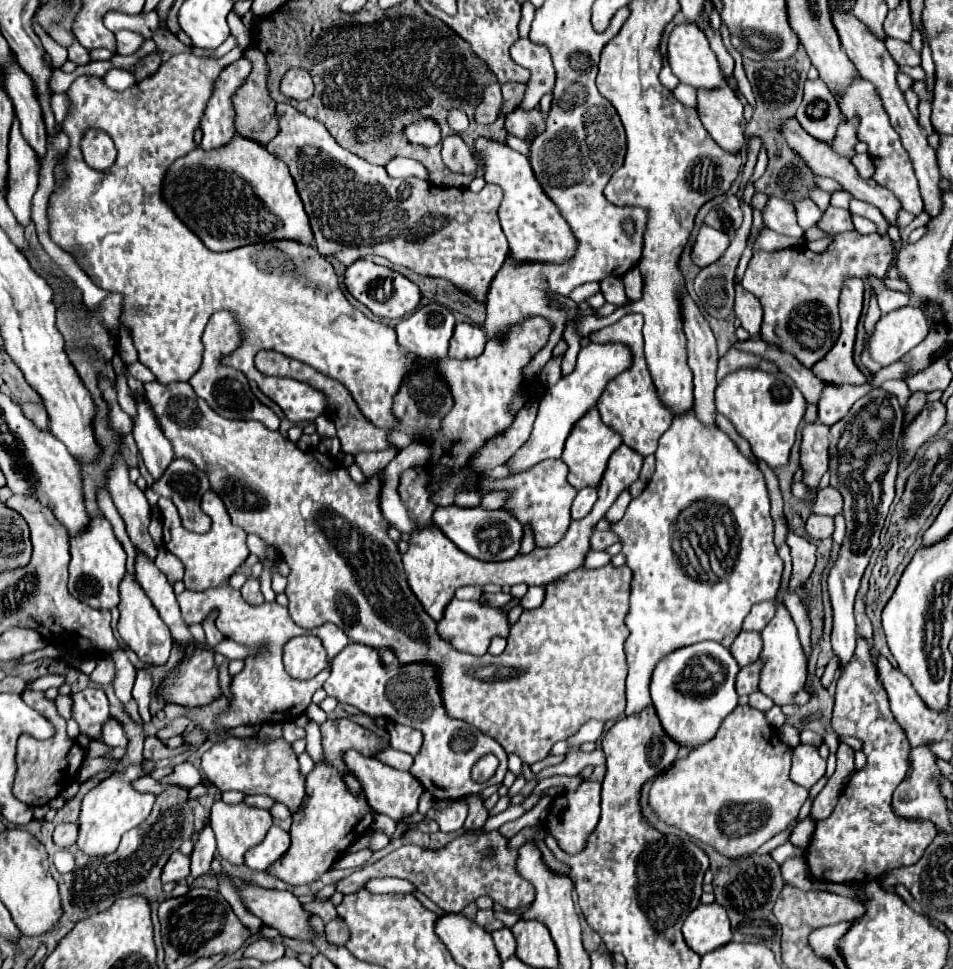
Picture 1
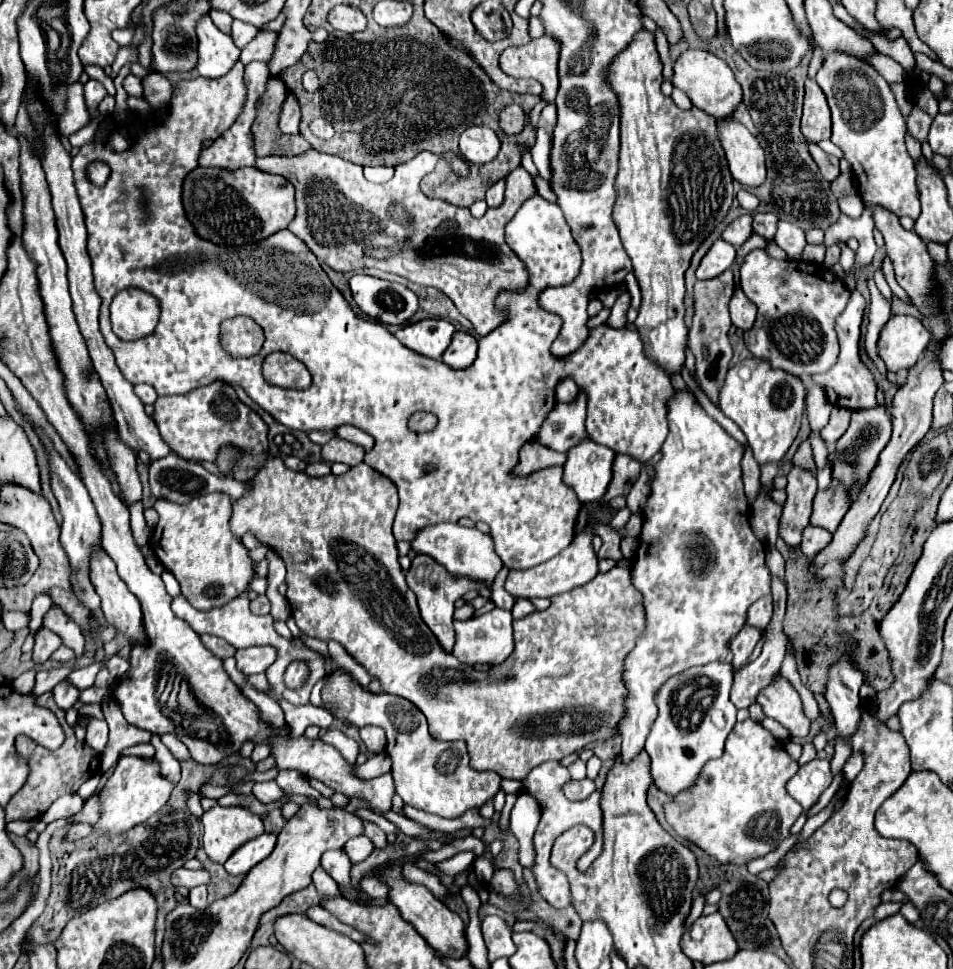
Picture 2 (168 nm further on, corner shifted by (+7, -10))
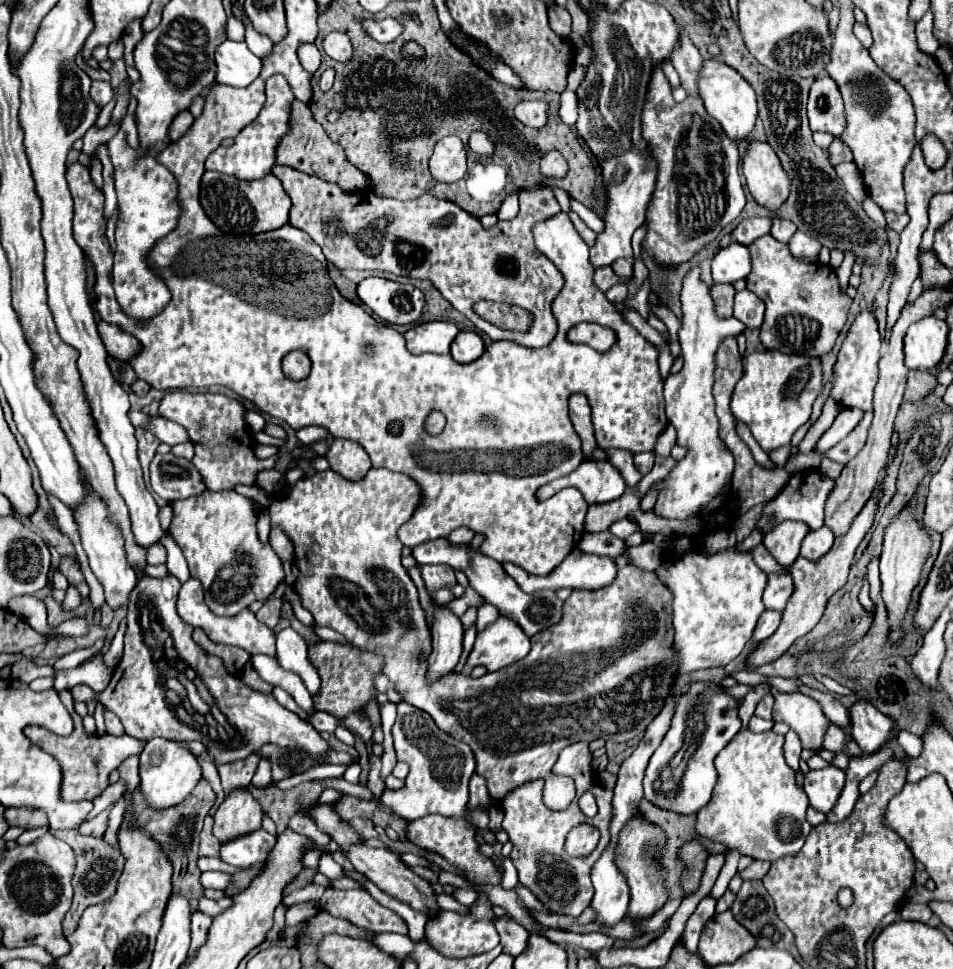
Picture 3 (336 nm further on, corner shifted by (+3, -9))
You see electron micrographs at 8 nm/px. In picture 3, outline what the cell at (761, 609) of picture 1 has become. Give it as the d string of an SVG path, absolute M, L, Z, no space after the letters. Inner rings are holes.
M787 573L769 575L769 583L767 583L767 589L763 593L763 605L765 605L765 609L783 611L791 593L793 593L791 575L787 575Z

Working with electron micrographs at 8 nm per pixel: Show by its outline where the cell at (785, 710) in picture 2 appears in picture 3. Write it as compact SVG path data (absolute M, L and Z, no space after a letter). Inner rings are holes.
M781 693L775 695L773 721L787 723L801 739L805 749L821 749L823 733L829 725L829 719L823 715L817 701L803 693Z

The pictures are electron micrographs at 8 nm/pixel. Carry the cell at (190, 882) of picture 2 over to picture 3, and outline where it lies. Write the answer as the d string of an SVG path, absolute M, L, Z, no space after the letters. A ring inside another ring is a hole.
M205 871L205 873L201 873L201 885L203 887L211 887L211 889L227 889L227 885L229 885L229 875L225 875L225 873L217 873L217 871Z

